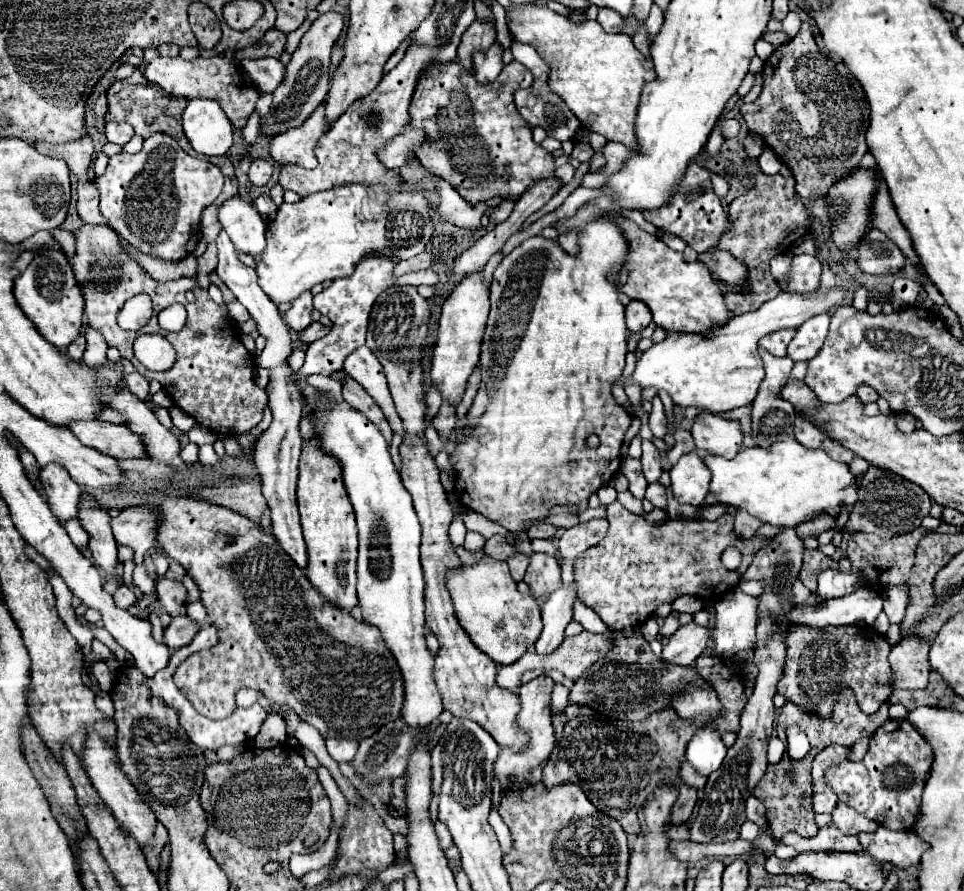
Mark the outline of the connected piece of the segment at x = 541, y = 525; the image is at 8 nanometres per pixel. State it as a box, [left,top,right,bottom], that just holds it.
[528,522,556,540]

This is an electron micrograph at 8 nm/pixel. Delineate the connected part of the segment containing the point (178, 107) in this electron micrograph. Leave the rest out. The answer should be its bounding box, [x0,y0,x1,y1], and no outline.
[106,70,198,156]

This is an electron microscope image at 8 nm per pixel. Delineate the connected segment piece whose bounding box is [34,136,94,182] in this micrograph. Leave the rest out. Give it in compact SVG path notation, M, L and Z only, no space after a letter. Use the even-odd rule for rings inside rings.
M84 136L80 138L78 142L68 142L68 144L44 144L44 142L36 142L34 144L36 150L40 150L42 154L48 154L48 156L54 156L54 158L62 158L66 160L68 168L72 174L80 176L80 182L86 180L86 170L90 166L90 160L92 160L92 140L90 136Z

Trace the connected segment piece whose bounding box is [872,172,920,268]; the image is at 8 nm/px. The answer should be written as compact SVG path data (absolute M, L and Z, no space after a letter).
M880 172L876 176L878 176L878 196L874 196L874 206L872 206L874 228L888 234L892 238L892 242L904 252L904 256L910 258L916 268L920 268L920 258L918 258L918 254L916 254L916 250L912 246L908 230L902 226L902 222L900 222L900 218L896 214L896 208L892 204L890 194L888 194L886 182L880 176Z

